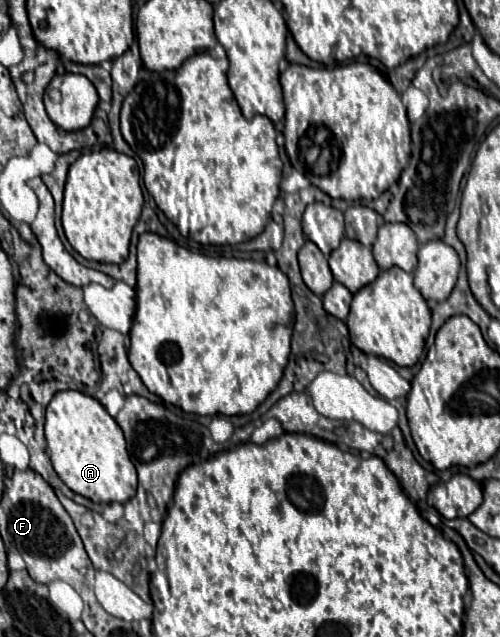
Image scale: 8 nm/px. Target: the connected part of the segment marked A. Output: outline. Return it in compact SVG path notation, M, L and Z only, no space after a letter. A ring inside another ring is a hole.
M59 391L45 411L45 441L61 481L93 503L125 503L135 495L137 471L129 459L125 437L115 419L95 399L79 391Z

